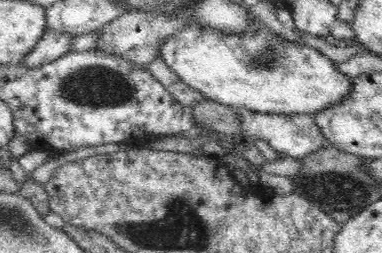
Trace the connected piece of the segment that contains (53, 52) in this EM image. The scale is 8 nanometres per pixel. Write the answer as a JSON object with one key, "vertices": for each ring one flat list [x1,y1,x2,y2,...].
{"vertices":[[57,30,46,31,38,44,30,49,30,52,19,62,26,68,38,68,42,64,56,60,70,52,70,40,72,34,58,32]]}

